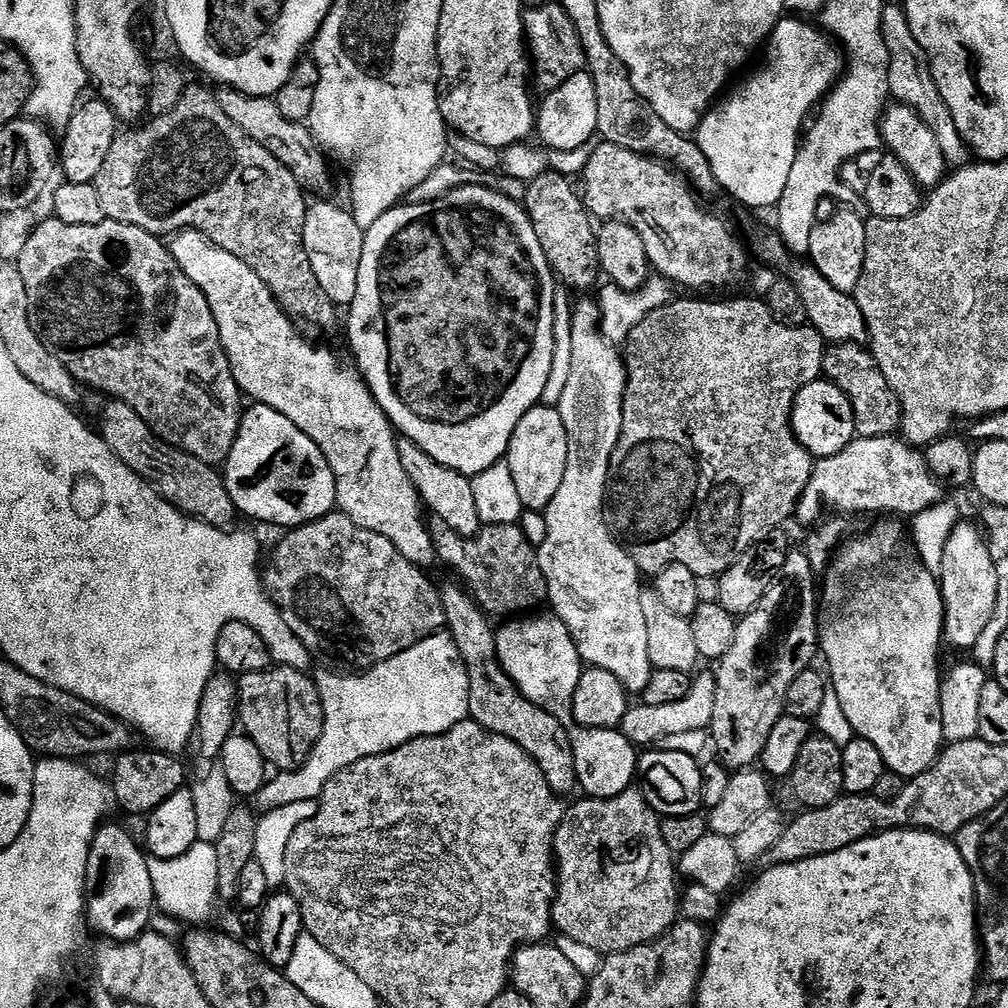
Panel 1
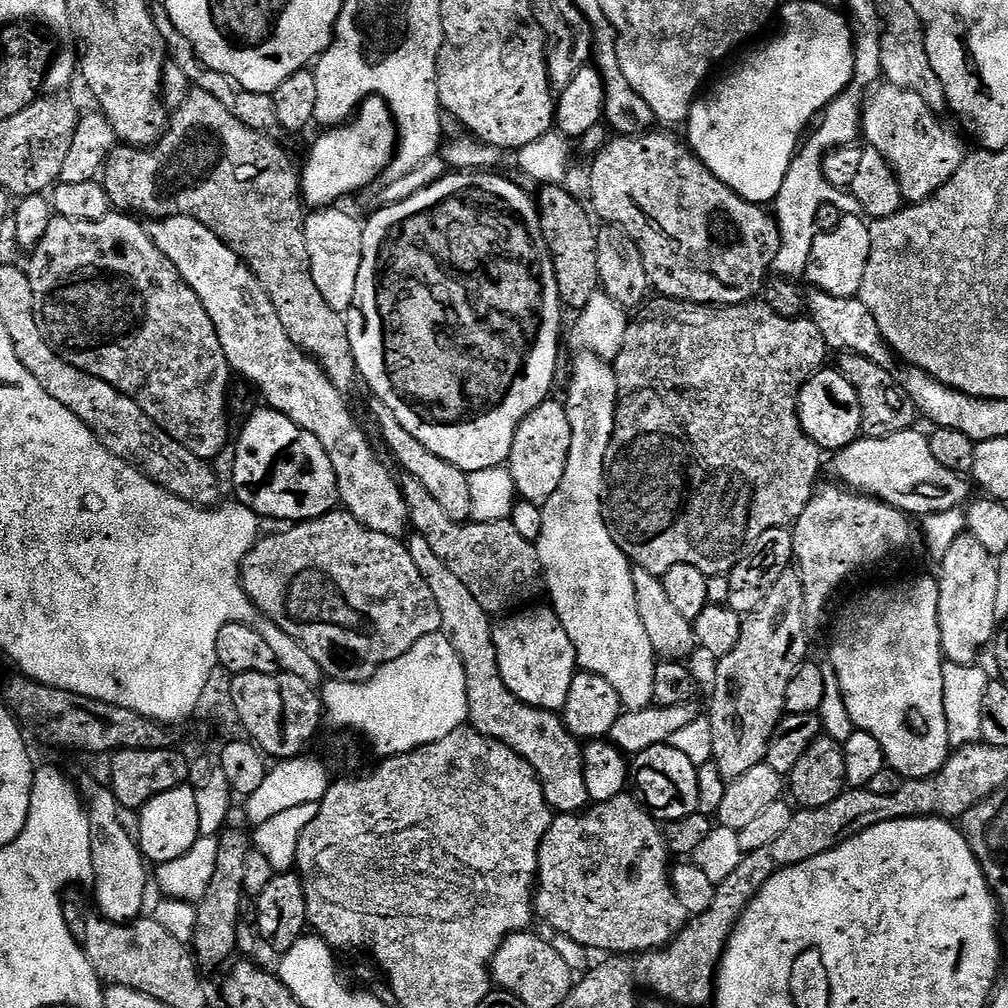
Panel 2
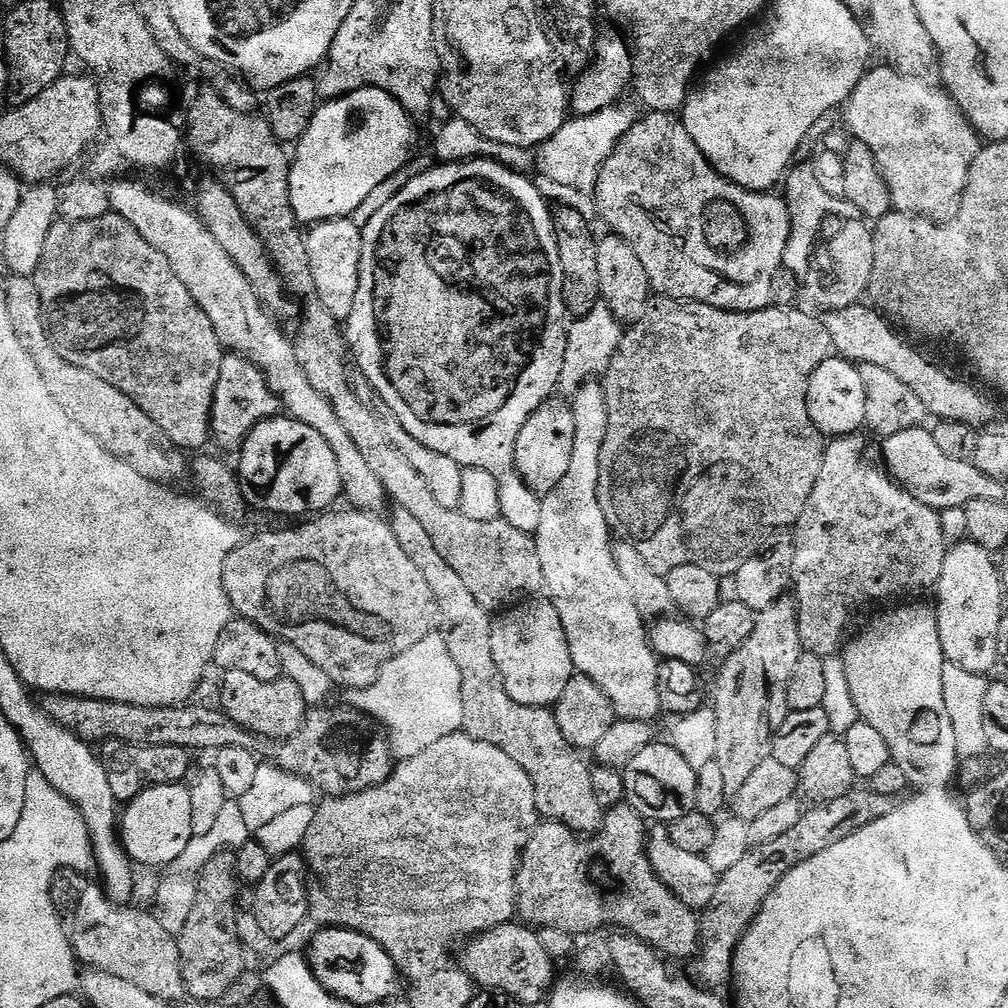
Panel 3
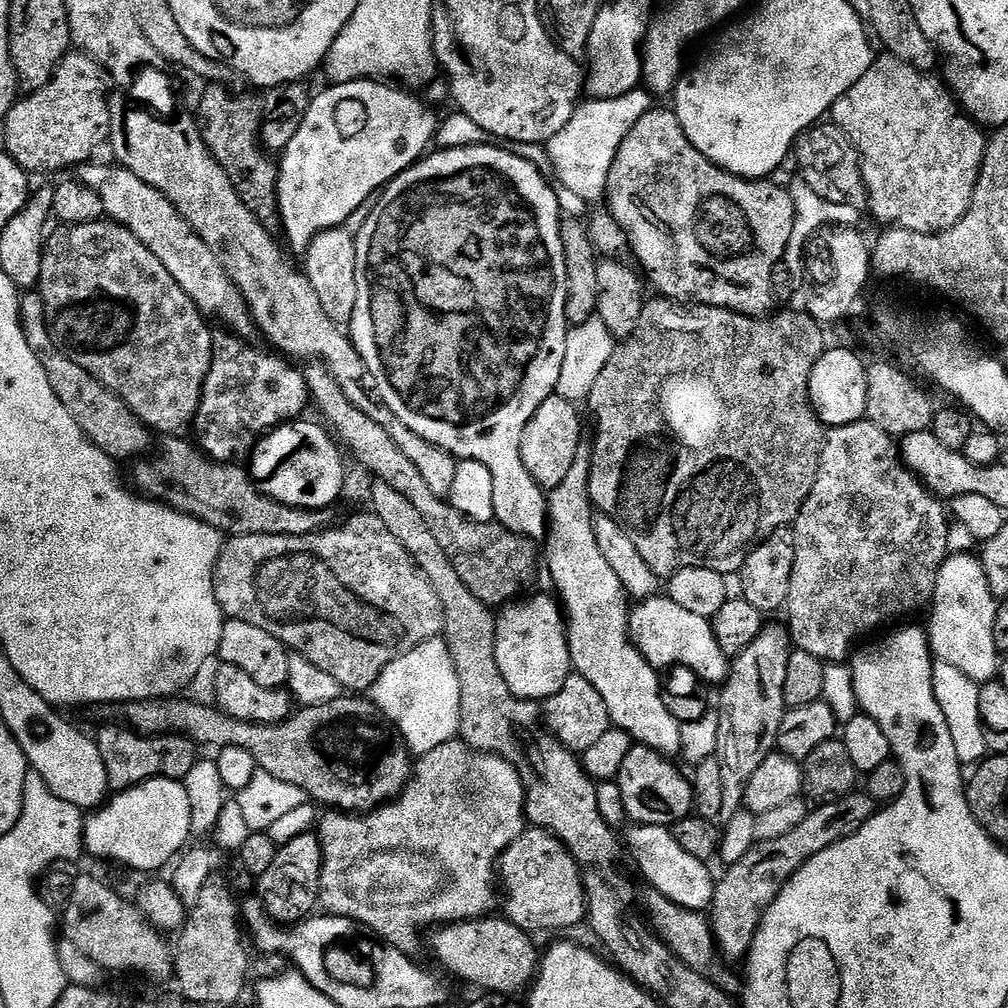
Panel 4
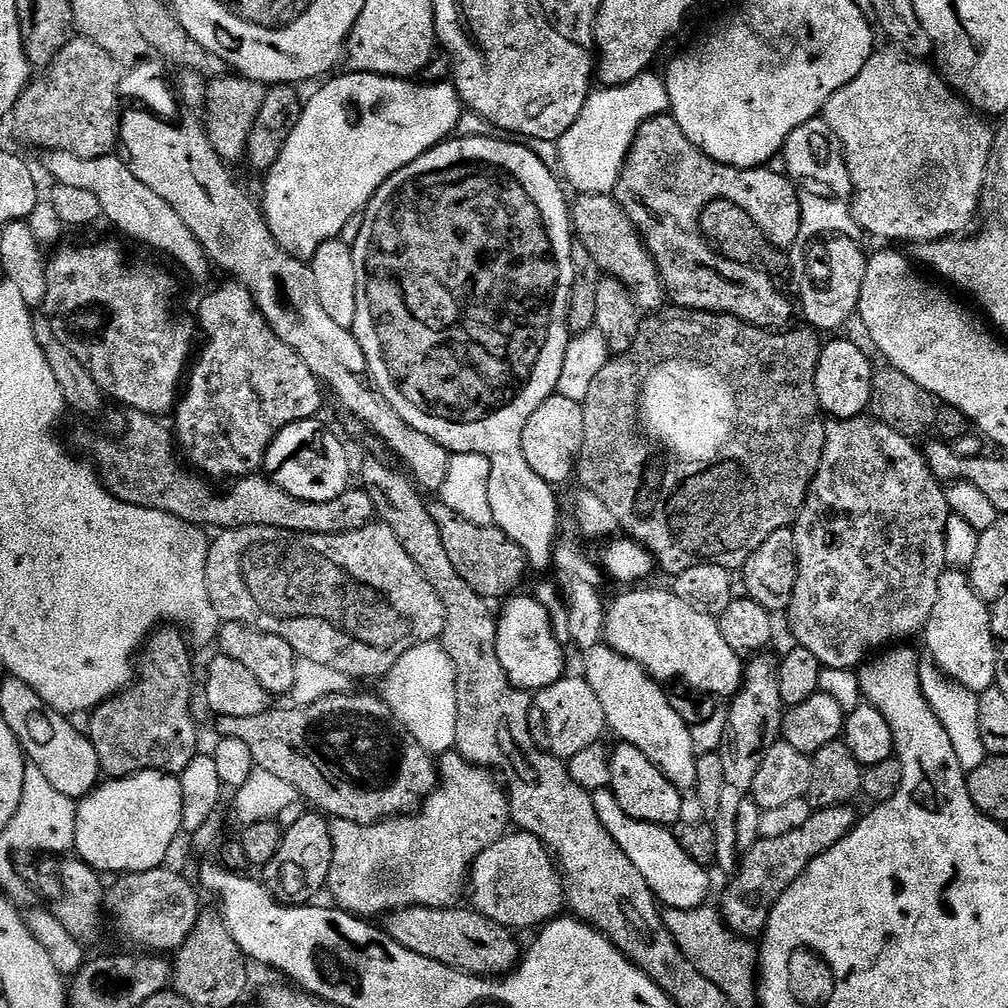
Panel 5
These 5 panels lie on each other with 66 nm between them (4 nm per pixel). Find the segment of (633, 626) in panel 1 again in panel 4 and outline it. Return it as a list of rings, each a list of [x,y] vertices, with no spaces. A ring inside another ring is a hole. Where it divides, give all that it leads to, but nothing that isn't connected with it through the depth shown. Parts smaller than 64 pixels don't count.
[[[581,446],[566,478],[551,489],[548,496],[548,531],[543,545],[548,572],[560,591],[559,599],[566,613],[572,666],[575,675],[586,678],[586,682],[602,694],[609,721],[615,727],[632,737],[636,744],[645,744],[663,756],[676,758],[681,755],[681,723],[674,718],[674,714],[670,714],[670,710],[666,710],[666,702],[660,693],[661,673],[646,662],[628,634],[630,597],[618,574],[614,574],[610,562],[602,558],[602,550],[598,550],[592,525],[594,509],[588,496],[591,465],[591,451]]]

